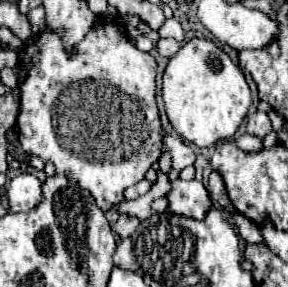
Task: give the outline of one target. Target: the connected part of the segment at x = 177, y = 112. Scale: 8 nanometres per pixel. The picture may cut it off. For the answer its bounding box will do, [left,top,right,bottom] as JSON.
[162,39,252,147]

